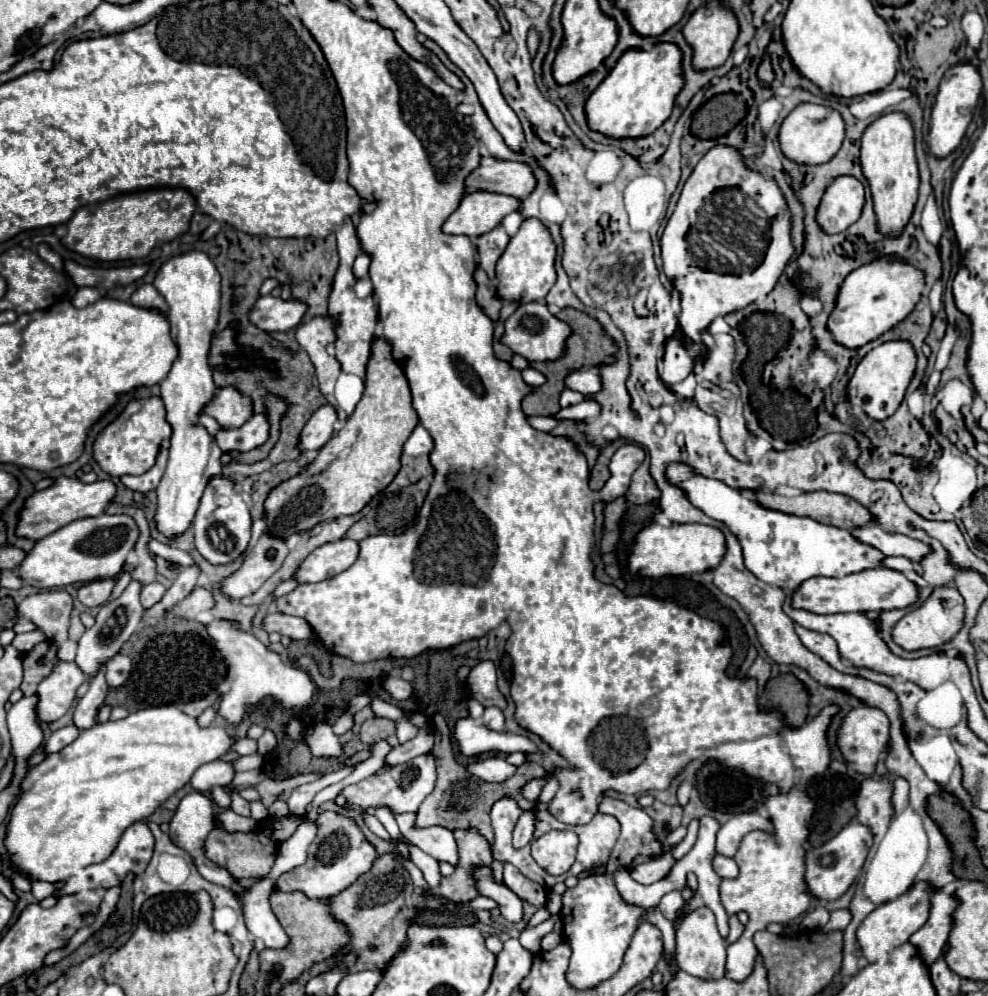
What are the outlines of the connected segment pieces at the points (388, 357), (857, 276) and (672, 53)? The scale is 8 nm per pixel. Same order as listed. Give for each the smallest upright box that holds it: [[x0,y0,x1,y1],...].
[[265,338,419,538],[829,256,925,348],[585,42,685,138]]

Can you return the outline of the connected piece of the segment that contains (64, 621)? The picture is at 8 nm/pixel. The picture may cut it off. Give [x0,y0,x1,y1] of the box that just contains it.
[17,590,73,644]

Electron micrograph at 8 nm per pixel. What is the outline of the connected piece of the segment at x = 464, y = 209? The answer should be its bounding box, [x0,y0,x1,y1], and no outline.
[443,190,521,236]

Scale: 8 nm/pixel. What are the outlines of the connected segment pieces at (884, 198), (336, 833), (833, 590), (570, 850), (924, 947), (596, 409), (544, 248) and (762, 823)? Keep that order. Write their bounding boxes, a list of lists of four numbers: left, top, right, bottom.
[[861,112,919,236],[277,812,377,898],[793,568,919,614],[533,830,577,874],[909,890,959,964],[557,398,601,422],[497,218,557,302],[717,810,773,858]]

